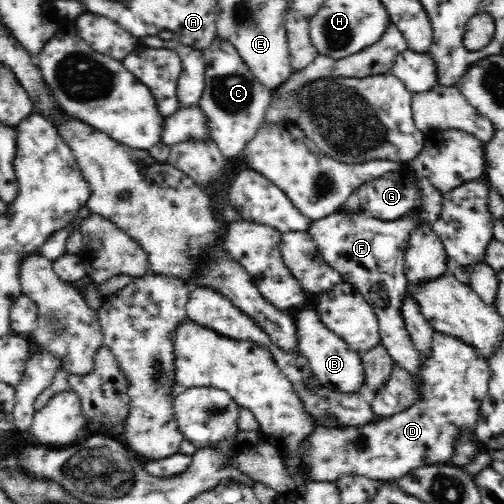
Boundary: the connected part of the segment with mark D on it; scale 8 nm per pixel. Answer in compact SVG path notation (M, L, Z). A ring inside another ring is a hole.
M435 332L432 343L432 358L424 359L421 367L423 383L417 389L419 399L408 410L396 416L380 419L374 423L327 428L316 425L314 432L302 440L300 448L290 450L282 456L284 469L294 479L296 486L304 486L312 481L336 482L343 476L360 475L372 480L392 481L406 476L415 468L426 465L447 464L454 454L454 440L461 429L475 431L480 405L486 396L491 378L489 359L482 357L478 349L466 340Z

